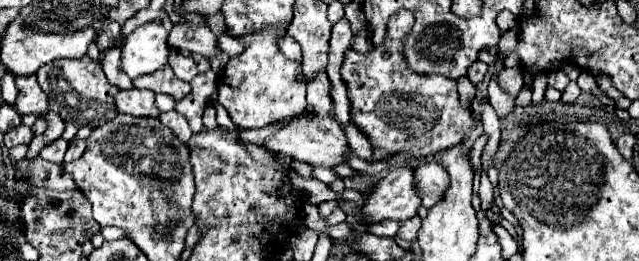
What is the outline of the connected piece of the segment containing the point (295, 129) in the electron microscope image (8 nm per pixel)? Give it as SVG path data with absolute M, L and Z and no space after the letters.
M313 108L307 110L305 118L295 118L291 122L287 122L281 130L277 130L275 134L271 134L263 142L263 148L271 150L275 154L289 156L293 160L301 160L301 162L307 162L307 164L313 164L313 166L325 166L325 168L341 164L343 156L347 152L351 152L341 126L335 120L331 120L329 116L317 114Z

